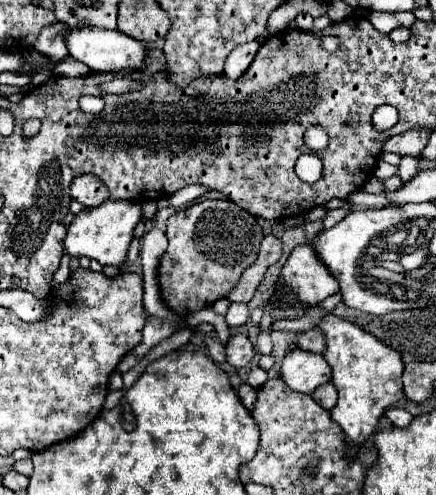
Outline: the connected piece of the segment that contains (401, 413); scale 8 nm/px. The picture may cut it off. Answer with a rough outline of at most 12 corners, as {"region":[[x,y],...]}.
{"region":[[389,408],[385,418],[393,426],[407,426],[411,414],[403,408]]}

